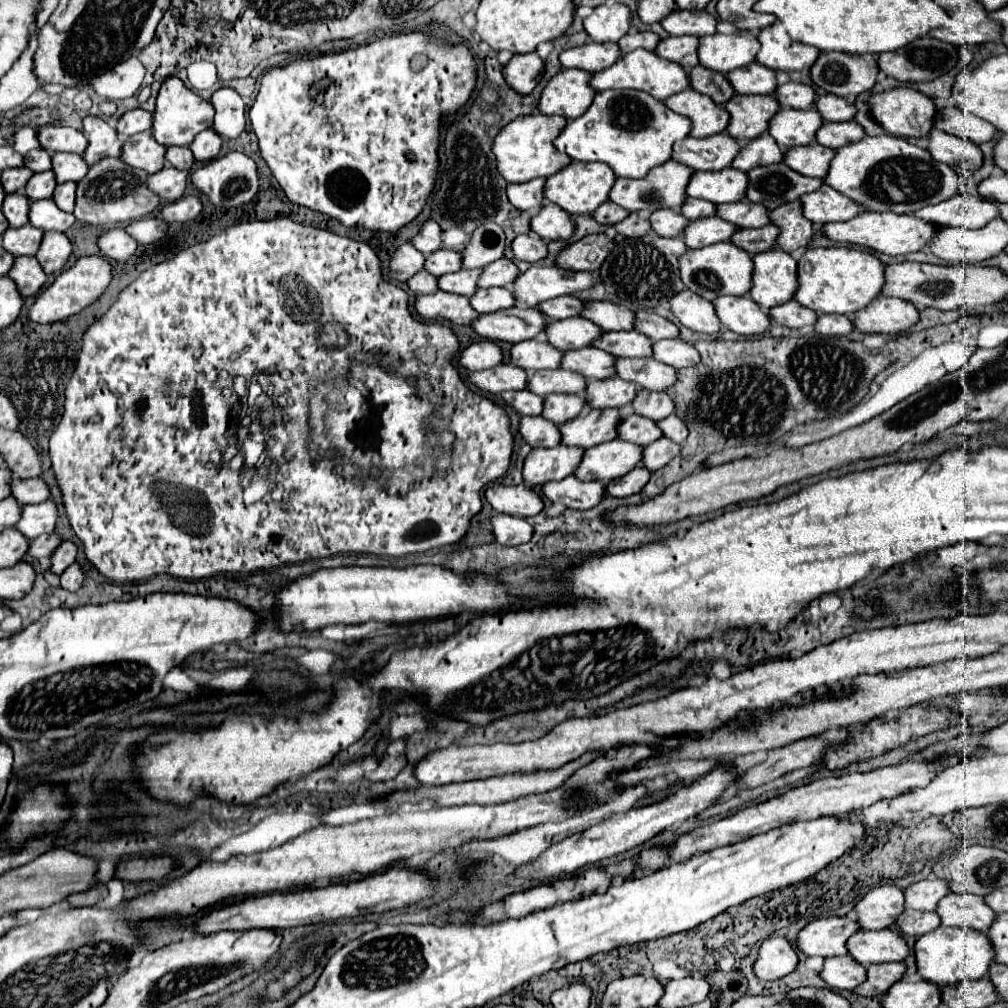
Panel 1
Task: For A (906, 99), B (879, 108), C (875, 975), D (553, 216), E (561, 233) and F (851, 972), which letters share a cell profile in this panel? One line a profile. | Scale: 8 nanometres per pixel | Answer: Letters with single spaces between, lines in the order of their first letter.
A B
C
D E
F

